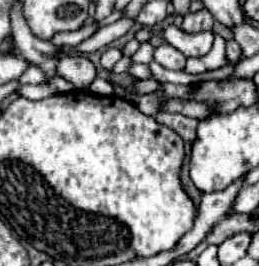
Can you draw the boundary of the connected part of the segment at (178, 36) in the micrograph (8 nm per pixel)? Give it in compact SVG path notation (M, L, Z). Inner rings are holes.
M168 25L162 33L162 39L168 45L174 45L178 51L182 51L186 57L204 57L212 49L212 31L204 33L184 33L176 25Z

